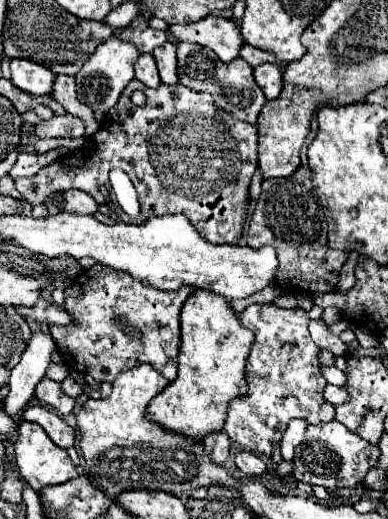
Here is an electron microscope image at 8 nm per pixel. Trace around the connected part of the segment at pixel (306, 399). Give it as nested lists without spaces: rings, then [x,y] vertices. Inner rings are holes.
[[[253,304],[237,318],[241,326],[255,334],[245,366],[249,392],[229,404],[223,430],[245,450],[259,456],[273,456],[273,446],[279,444],[289,420],[303,418],[309,424],[319,424],[319,408],[325,402],[323,388],[327,384],[319,372],[319,346],[309,336],[309,314],[301,308],[285,310],[273,304]]]

